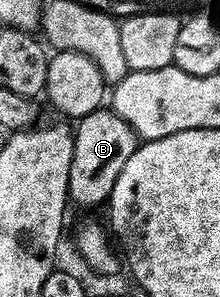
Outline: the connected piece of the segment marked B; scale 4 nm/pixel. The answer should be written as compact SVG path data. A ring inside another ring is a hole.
M111 110L91 112L79 117L75 125L72 141L74 154L70 162L70 178L68 179L68 198L73 205L80 208L96 208L107 201L112 193L114 182L126 166L130 154L138 146L138 137L131 126L122 118L118 118Z

